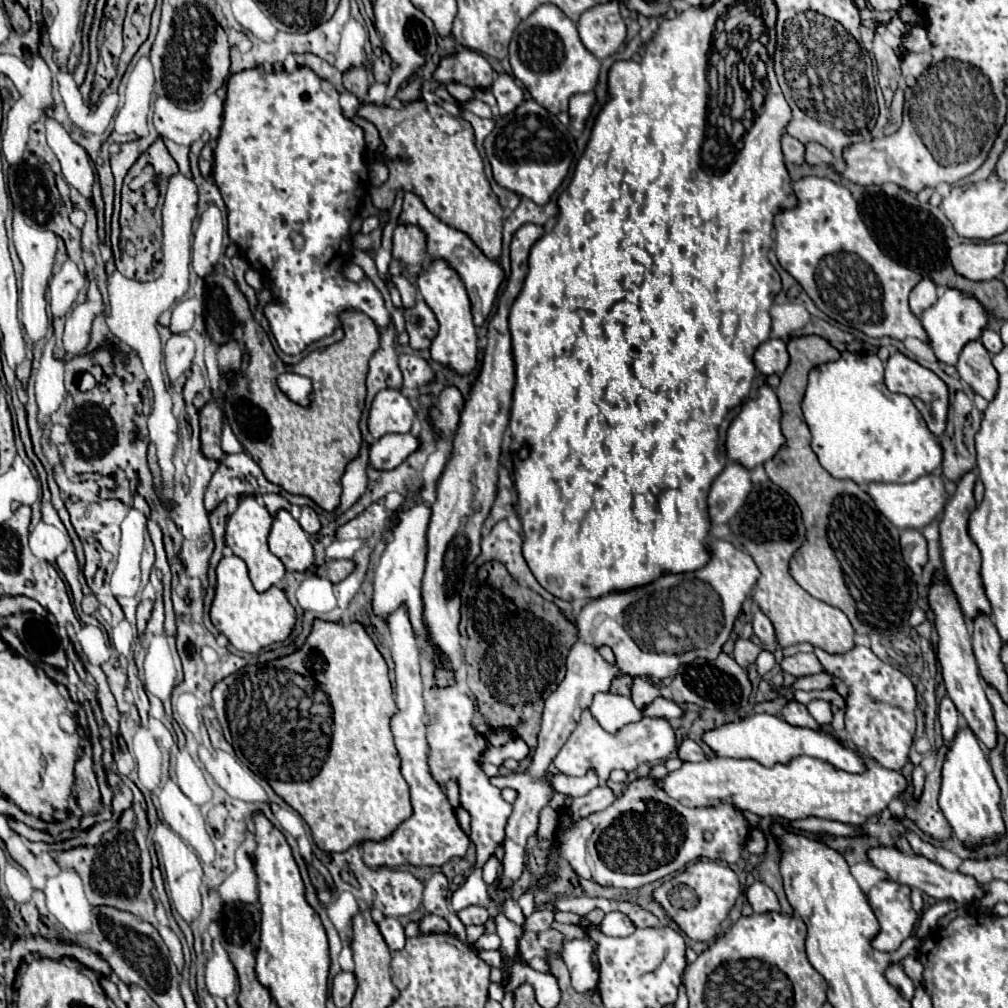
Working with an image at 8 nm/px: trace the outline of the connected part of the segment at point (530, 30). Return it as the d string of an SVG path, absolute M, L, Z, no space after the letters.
M542 4L532 16L520 22L512 36L508 56L514 78L518 78L532 98L552 114L566 112L570 96L590 92L600 74L600 62L580 42L576 22L554 4Z

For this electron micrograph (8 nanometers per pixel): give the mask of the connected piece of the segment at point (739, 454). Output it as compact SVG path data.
M762 386L754 398L750 398L740 414L732 420L726 432L726 456L730 462L744 466L746 470L754 470L756 466L770 460L778 448L784 444L784 436L780 432L780 404L776 392L770 386Z

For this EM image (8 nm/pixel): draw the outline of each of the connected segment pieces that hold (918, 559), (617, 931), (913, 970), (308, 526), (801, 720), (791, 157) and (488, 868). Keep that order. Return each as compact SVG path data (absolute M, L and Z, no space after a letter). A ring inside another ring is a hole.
M904 530L900 534L900 546L902 546L902 558L910 566L910 570L920 576L924 564L928 562L928 548L926 540L918 530Z
M610 912L604 916L600 930L606 936L622 936L624 938L624 936L630 936L634 932L634 924L622 912Z
M906 956L902 960L906 974L910 976L910 980L914 982L914 986L922 986L922 964L918 962L916 956Z
M302 506L302 514L300 514L300 526L308 532L308 534L314 534L320 530L320 520L316 516L316 512L310 508L310 506Z
M788 700L782 708L782 718L788 720L788 724L796 724L796 726L808 726L808 728L818 728L818 722L810 716L808 708L804 704L800 704L798 700Z
M784 134L784 140L782 140L782 152L784 152L786 162L796 164L796 166L804 164L804 150L806 150L806 148L804 148L804 144L800 144L800 140L796 140L796 138Z
M492 856L486 864L484 864L484 874L482 874L484 882L492 888L496 888L496 882L498 882L498 860L496 856Z

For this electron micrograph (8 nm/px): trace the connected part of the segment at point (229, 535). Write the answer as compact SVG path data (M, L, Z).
M250 494L240 498L234 514L228 516L228 524L226 524L226 544L230 546L230 550L236 556L240 556L246 562L250 580L252 580L252 584L258 592L264 592L270 586L278 584L284 578L284 572L286 572L282 560L278 556L274 556L268 548L266 540L268 540L270 524L272 524L270 512L266 510L266 506L262 502L256 502L256 498L250 496Z

